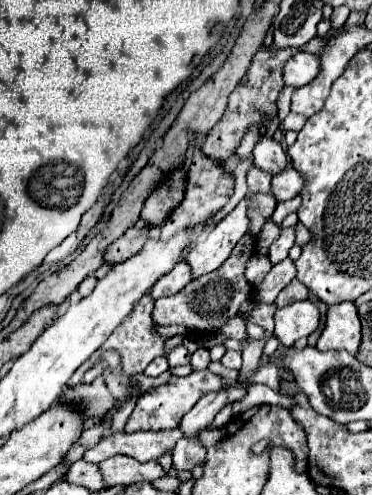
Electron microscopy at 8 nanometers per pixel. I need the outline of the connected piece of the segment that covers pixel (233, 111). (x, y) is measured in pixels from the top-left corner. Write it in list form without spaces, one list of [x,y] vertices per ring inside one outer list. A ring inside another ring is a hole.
[[[320,37],[313,38],[300,49],[291,49],[291,47],[281,49],[281,47],[275,47],[275,45],[271,45],[269,49],[267,49],[267,47],[261,47],[261,49],[255,53],[255,57],[253,57],[253,61],[251,61],[251,65],[249,65],[245,77],[239,81],[239,85],[237,85],[235,91],[231,93],[223,117],[221,117],[219,123],[207,133],[207,137],[205,137],[205,141],[203,141],[203,153],[215,155],[215,159],[223,159],[223,155],[235,155],[235,151],[237,151],[237,147],[239,147],[239,143],[241,143],[241,139],[243,139],[247,127],[255,123],[259,129],[263,129],[263,117],[277,113],[275,101],[277,101],[277,95],[279,95],[281,89],[283,89],[283,63],[285,63],[291,55],[295,55],[295,53],[299,52],[299,50],[318,55],[323,51],[323,47],[325,47],[325,41]]]

